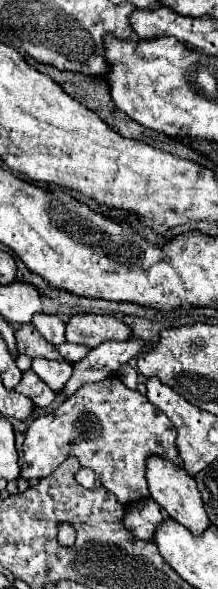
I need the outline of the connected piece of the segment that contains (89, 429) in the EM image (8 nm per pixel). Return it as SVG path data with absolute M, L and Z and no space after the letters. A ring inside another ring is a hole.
M118 377L86 383L54 413L34 419L26 431L22 451L22 479L48 477L68 455L74 455L80 459L82 467L88 467L102 477L102 485L112 491L122 505L150 497L146 483L148 457L158 455L168 459L174 467L184 469L176 449L176 429L172 421L154 407L146 395L128 389Z

